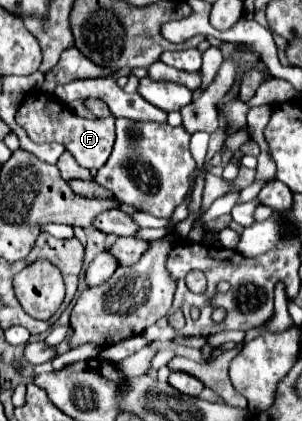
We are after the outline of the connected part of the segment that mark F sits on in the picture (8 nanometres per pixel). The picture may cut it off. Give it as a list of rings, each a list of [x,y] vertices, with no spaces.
[[[30,91],[26,93],[18,113],[16,113],[16,121],[18,125],[22,125],[26,129],[26,133],[30,135],[30,139],[34,143],[62,143],[66,147],[66,151],[72,153],[72,157],[78,161],[78,165],[86,167],[86,169],[100,169],[110,153],[112,153],[112,145],[114,145],[114,121],[116,117],[100,117],[100,119],[84,119],[80,115],[76,115],[74,111],[70,111],[64,103],[60,103],[58,99],[54,99],[54,95],[44,93],[44,91]]]

